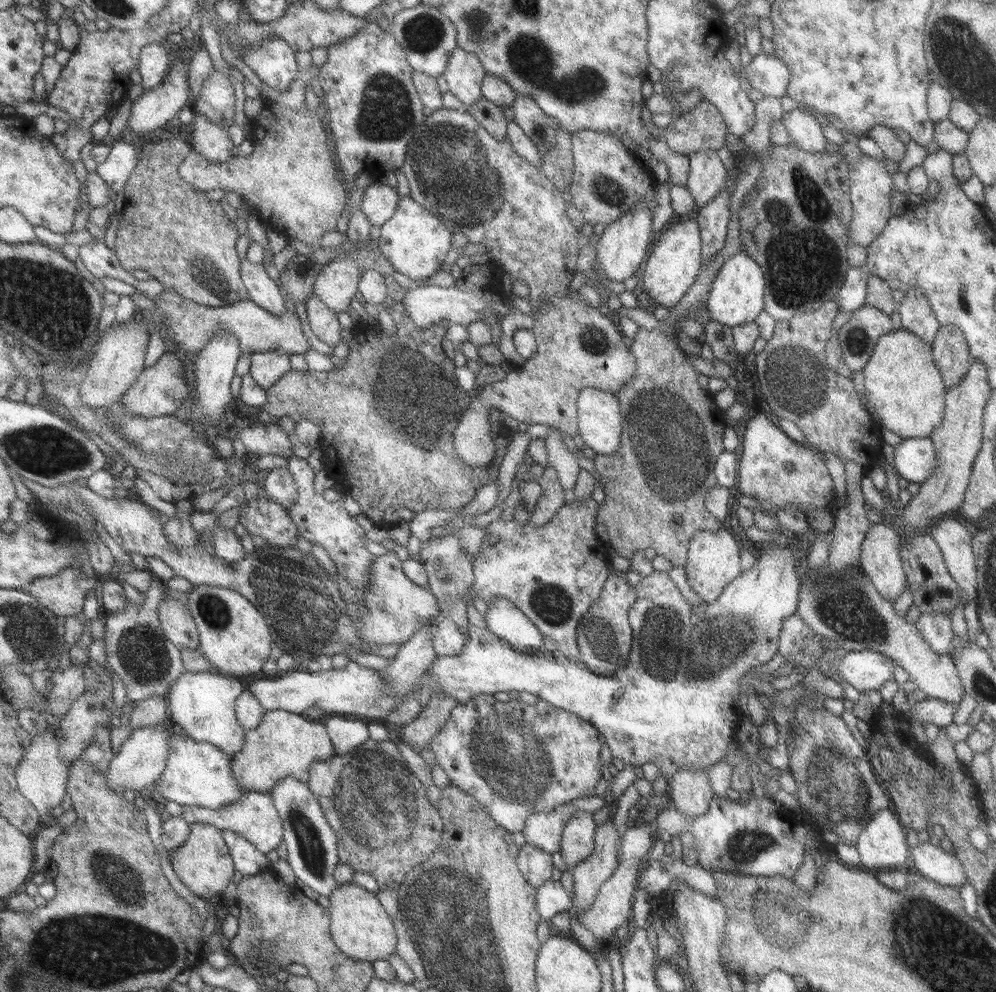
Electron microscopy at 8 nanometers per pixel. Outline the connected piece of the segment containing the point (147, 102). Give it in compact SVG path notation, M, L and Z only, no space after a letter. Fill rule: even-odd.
M182 59L173 62L173 67L165 81L153 90L144 91L137 100L132 103L131 114L128 119L129 127L139 138L147 131L159 130L159 128L170 128L170 120L178 117L181 109L189 102L189 96L192 92L190 89L190 73L187 64ZM188 72L188 73L187 73Z

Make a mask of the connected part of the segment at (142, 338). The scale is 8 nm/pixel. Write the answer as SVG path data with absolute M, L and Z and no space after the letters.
M138 311L127 321L113 322L107 328L107 334L99 342L99 350L89 362L85 378L80 383L80 402L85 407L98 410L102 407L113 407L118 401L122 401L126 392L135 385L146 369L146 353L152 330Z

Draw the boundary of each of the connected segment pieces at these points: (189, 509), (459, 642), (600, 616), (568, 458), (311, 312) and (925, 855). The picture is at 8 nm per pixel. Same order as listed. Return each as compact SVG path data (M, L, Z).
M189 499L176 501L174 506L176 507L178 515L164 523L167 537L169 537L171 543L177 545L177 547L189 545L197 547L200 533L193 529L193 523L191 523L191 514L193 514L196 509Z
M441 615L434 622L433 642L439 657L459 656L466 646L467 637L455 620Z
M611 573L599 591L599 597L591 603L591 607L582 615L576 627L579 660L589 672L607 677L625 666L632 637L627 614L634 602L634 588L627 584L623 575Z
M547 430L543 442L547 454L547 466L555 472L559 485L566 492L574 487L580 470L579 466L577 466L573 454L567 451L567 447L557 432Z
M313 294L306 300L306 314L310 330L317 339L331 348L340 344L341 324L335 310L331 310L321 298Z
M929 842L918 843L909 848L911 857L910 873L920 875L922 878L935 882L940 886L961 887L966 883L963 867L954 854L944 852L939 846Z

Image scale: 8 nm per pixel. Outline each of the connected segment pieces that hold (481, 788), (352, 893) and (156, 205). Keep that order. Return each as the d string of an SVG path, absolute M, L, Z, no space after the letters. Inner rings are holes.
M477 695L465 705L455 707L446 725L429 744L429 750L452 784L479 800L499 827L511 834L522 832L531 814L554 810L577 798L594 796L595 785L602 776L598 732L591 724L575 716L575 713L555 708L541 699L527 705L513 699L497 702L492 695L486 695L487 700L483 702L479 697Z
M346 883L329 897L332 934L336 946L350 958L375 963L388 960L398 950L398 935L394 919L387 914L380 898L361 886Z
M171 134L167 140L163 140L163 142L155 144L153 146L153 152L151 152L149 156L143 156L143 150L141 150L139 163L137 163L137 167L135 167L135 170L133 170L131 176L129 177L129 180L127 180L125 191L123 192L125 196L125 204L120 212L114 250L119 258L119 262L121 262L121 266L123 266L125 270L129 270L129 272L133 272L133 270L145 270L165 289L173 289L180 295L183 295L183 298L191 299L193 302L208 307L231 306L233 303L250 300L246 283L243 282L242 279L242 260L239 259L239 256L237 256L237 250L235 250L235 246L237 246L237 238L239 238L239 232L237 232L234 222L228 218L225 212L223 212L220 202L206 198L203 190L199 190L199 188L191 186L191 183L187 182L180 174L179 165L182 164L182 162L187 158L187 155L189 155L189 153L193 150L194 148L188 138L181 138L179 135L174 134ZM169 274L175 274L175 278L177 278L177 274L181 274L181 276L183 276L183 280L181 280L181 276L179 276L179 280L169 282L169 280L171 280L171 276L169 276ZM187 276L191 276L191 278L193 278L193 282L185 282L185 280L187 280Z

